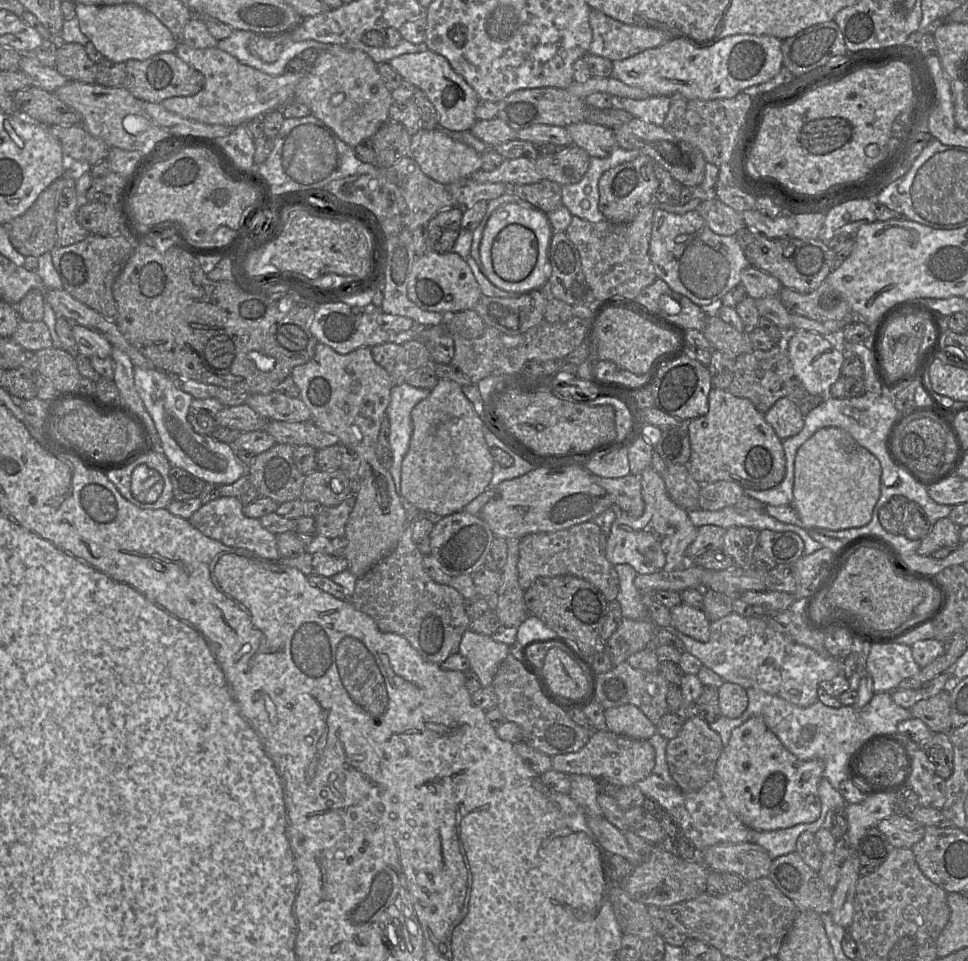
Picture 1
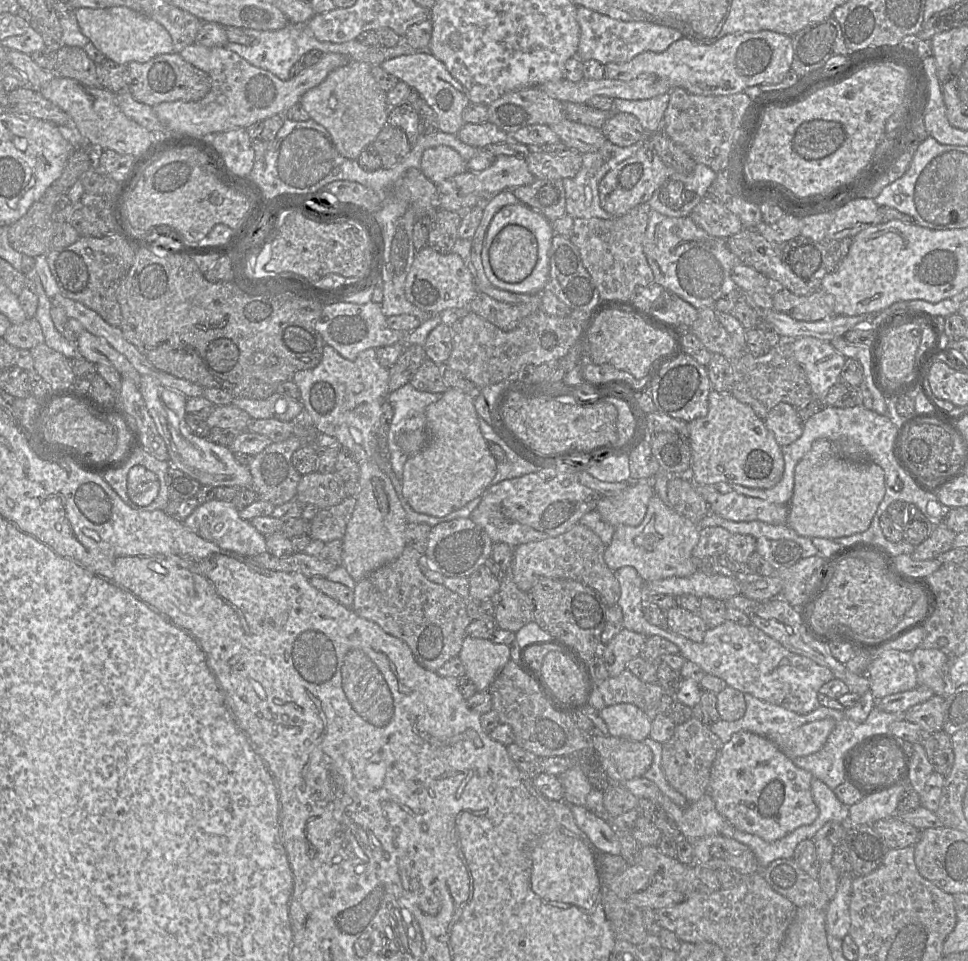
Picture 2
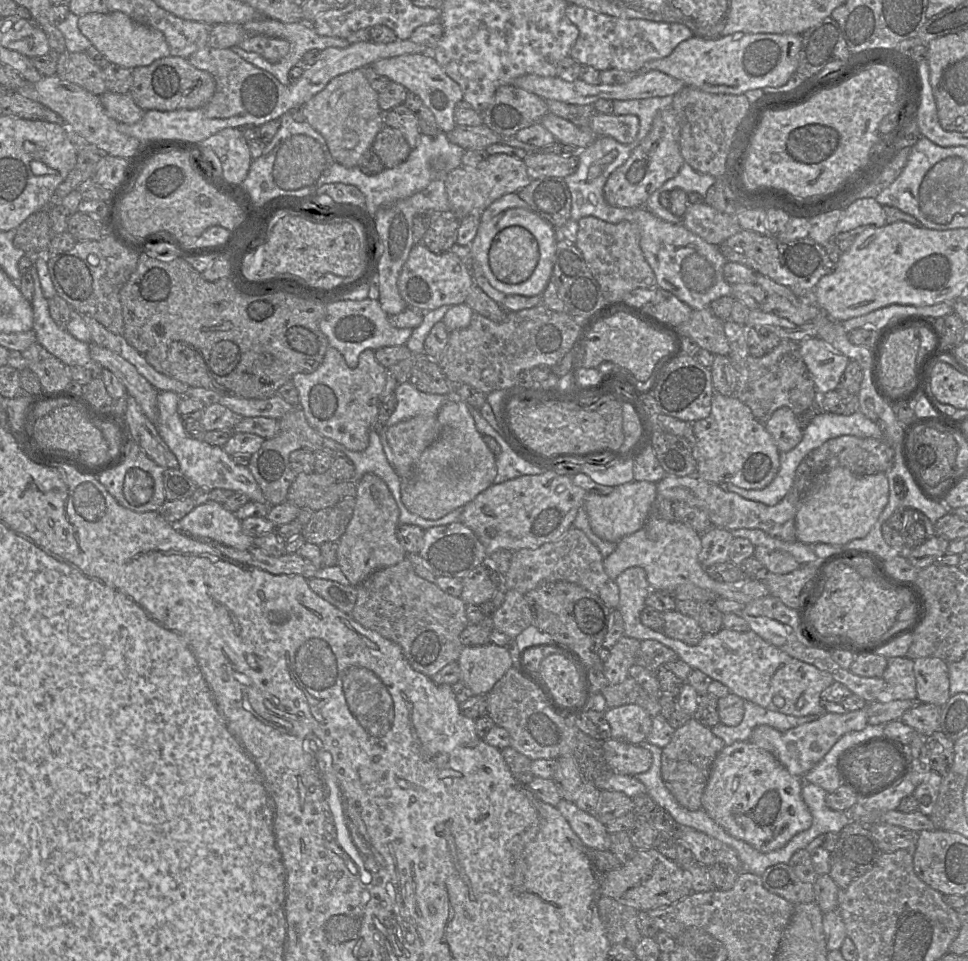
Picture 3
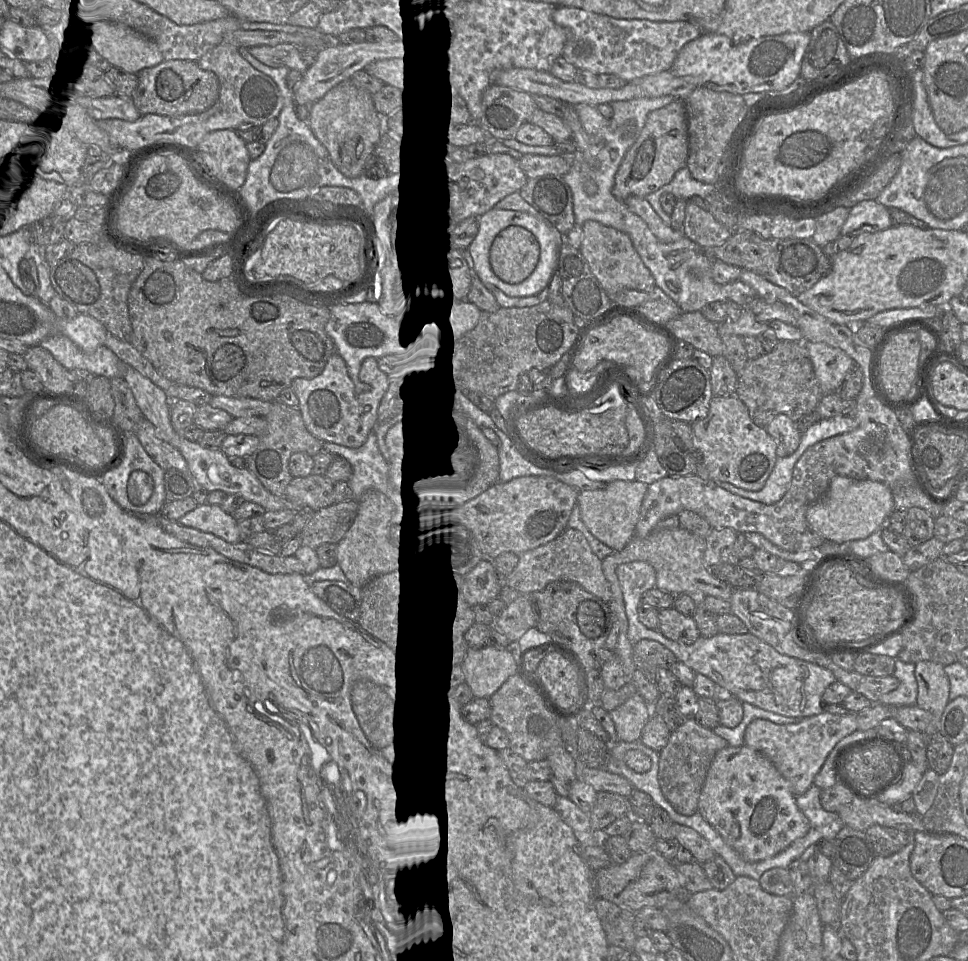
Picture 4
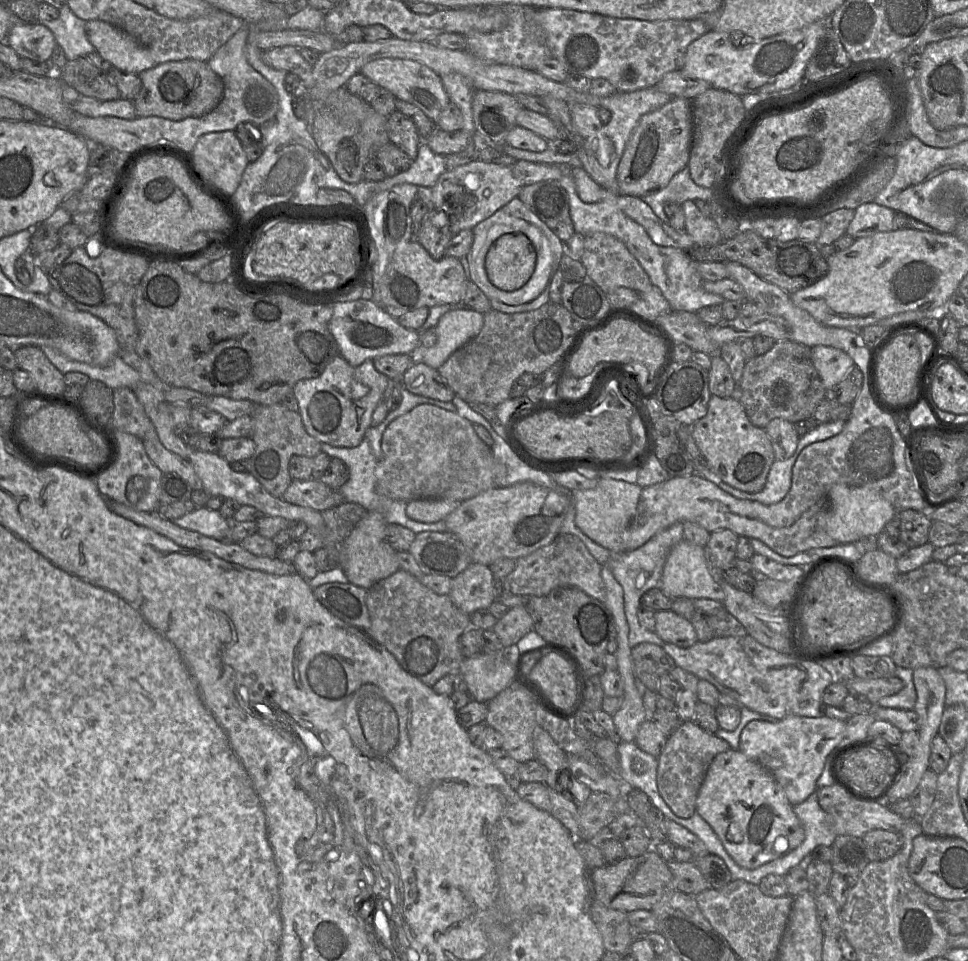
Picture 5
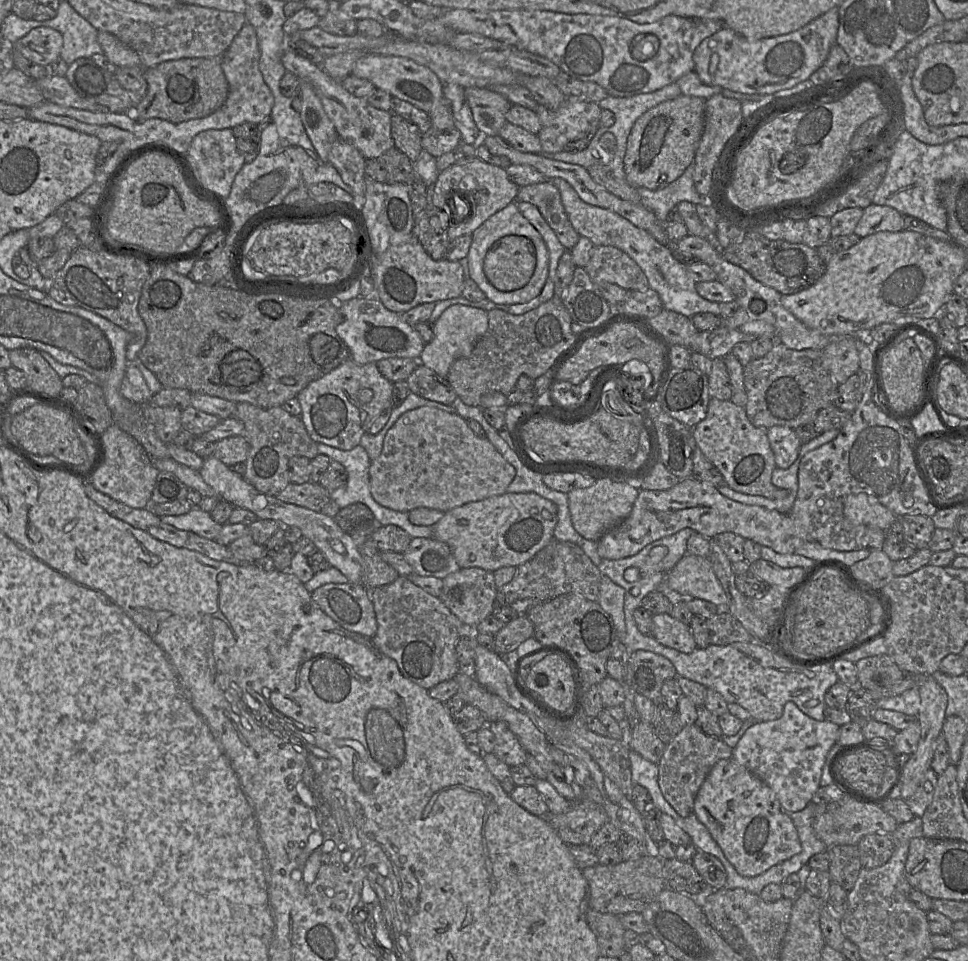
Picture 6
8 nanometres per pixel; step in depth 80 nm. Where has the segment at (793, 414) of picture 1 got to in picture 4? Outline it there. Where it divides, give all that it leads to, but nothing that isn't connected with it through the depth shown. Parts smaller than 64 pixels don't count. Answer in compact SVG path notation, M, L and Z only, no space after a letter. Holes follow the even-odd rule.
M785 414L776 415L765 427L765 431L776 443L776 457L790 456L798 448L800 433L793 422Z

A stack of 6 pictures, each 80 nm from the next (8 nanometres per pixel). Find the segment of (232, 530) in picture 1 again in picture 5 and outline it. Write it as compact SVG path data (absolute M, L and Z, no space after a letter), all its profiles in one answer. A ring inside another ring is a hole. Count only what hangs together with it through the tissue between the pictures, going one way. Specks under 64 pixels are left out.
M206 506L195 508L192 512L171 521L182 528L197 531L218 541L231 541L232 522L225 519L218 510Z

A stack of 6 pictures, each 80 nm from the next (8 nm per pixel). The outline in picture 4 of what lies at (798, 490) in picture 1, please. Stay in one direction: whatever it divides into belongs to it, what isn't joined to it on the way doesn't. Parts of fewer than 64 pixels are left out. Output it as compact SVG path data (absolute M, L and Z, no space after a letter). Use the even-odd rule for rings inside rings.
M836 476L826 493L808 507L806 520L811 530L826 541L841 544L868 538L893 511L894 500L888 485L879 481Z

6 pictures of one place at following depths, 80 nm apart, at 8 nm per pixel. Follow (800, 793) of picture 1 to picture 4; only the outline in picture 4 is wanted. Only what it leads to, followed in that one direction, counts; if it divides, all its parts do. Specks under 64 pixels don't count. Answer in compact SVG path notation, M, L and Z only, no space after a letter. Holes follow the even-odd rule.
M745 744L716 753L700 792L698 812L747 862L775 856L809 830L809 821L796 805L788 781L765 755Z

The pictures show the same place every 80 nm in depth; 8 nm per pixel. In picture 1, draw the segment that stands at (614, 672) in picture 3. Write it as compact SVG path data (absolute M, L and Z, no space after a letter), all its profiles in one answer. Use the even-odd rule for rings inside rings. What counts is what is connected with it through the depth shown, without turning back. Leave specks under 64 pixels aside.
M623 617L617 630L606 641L605 651L609 653L613 666L646 648L657 630L650 619L631 620Z

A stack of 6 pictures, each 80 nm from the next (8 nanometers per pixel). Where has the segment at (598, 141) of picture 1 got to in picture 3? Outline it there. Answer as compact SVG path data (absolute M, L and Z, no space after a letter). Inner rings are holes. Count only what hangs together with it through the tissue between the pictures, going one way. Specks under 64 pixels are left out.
M549 112L539 123L555 137L556 141L573 146L576 150L590 146L597 138L589 128L581 128Z

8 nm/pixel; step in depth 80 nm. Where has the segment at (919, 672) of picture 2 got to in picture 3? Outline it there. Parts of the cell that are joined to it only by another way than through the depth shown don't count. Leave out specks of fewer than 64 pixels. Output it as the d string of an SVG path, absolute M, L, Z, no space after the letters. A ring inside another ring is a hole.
M935 657L914 660L917 699L942 707L950 698L947 663Z

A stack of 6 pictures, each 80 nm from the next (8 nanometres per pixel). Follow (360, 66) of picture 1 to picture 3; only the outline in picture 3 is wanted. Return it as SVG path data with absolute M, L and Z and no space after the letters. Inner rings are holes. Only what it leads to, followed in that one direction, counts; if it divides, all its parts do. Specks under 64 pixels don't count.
M359 68L333 78L323 90L303 104L306 121L323 136L333 159L339 164L358 166L363 154L372 147L376 135L385 126L385 112L379 107L378 94L367 81L363 68Z

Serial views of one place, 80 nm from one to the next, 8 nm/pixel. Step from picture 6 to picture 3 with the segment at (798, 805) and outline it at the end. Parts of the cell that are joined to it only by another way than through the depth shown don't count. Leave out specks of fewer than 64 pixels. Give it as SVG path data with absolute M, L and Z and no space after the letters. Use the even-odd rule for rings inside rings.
M867 704L864 708L843 714L823 713L816 720L785 731L761 724L752 730L749 741L774 755L774 757L795 776L803 777L819 762L844 734L859 731L867 726Z

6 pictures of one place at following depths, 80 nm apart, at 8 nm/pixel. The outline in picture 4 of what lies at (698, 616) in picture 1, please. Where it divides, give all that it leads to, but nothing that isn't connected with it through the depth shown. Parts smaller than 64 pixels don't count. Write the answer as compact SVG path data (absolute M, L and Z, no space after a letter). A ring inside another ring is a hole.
M675 608L658 611L658 631L667 639L693 645L700 637L696 623L692 617L686 617Z

